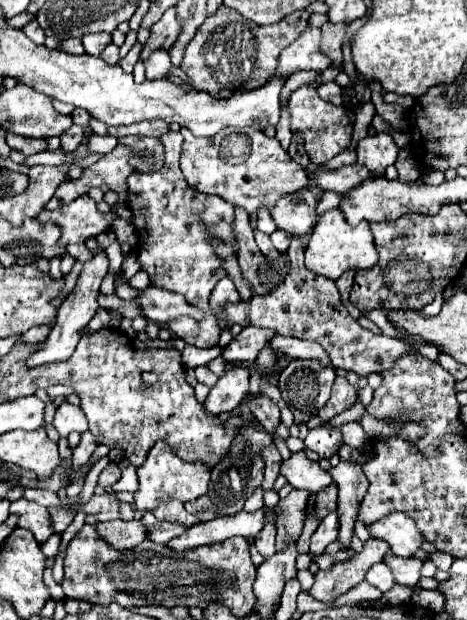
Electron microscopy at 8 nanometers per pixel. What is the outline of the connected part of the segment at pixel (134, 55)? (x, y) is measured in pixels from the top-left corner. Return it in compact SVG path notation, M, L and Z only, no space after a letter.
M136 42L134 46L132 46L132 50L118 62L120 64L120 68L124 70L124 72L132 72L132 68L134 68L134 64L138 62L138 58L140 58L140 52L142 52L142 46Z

